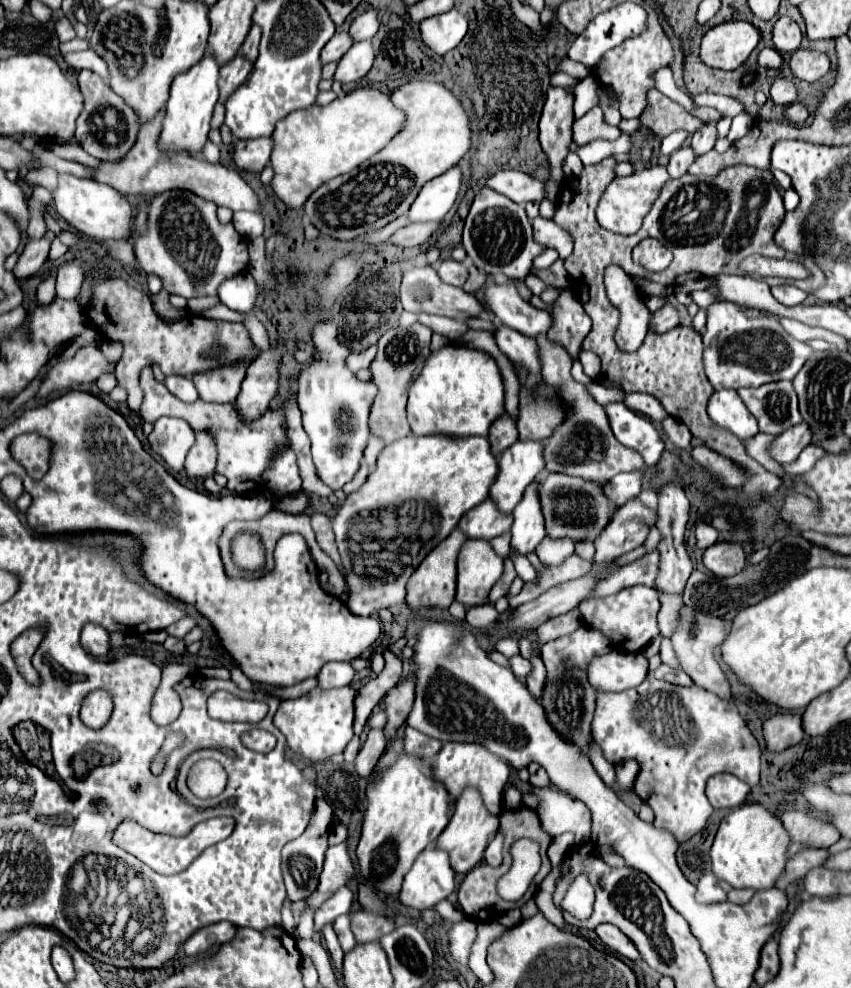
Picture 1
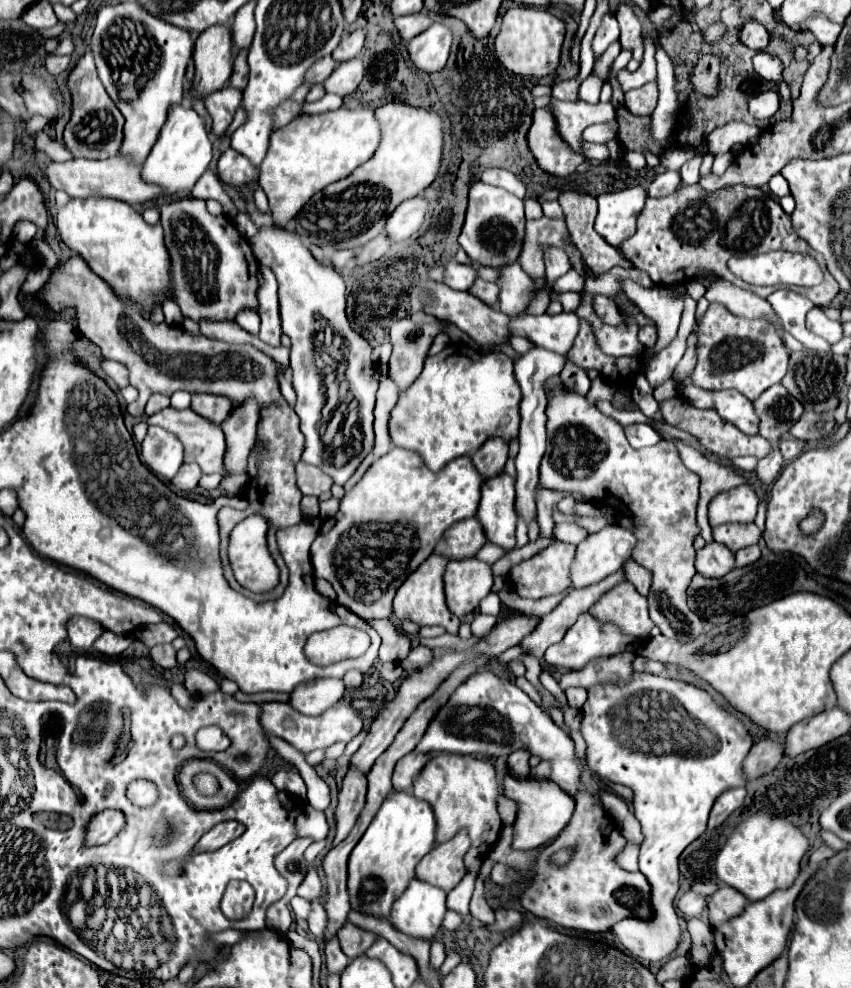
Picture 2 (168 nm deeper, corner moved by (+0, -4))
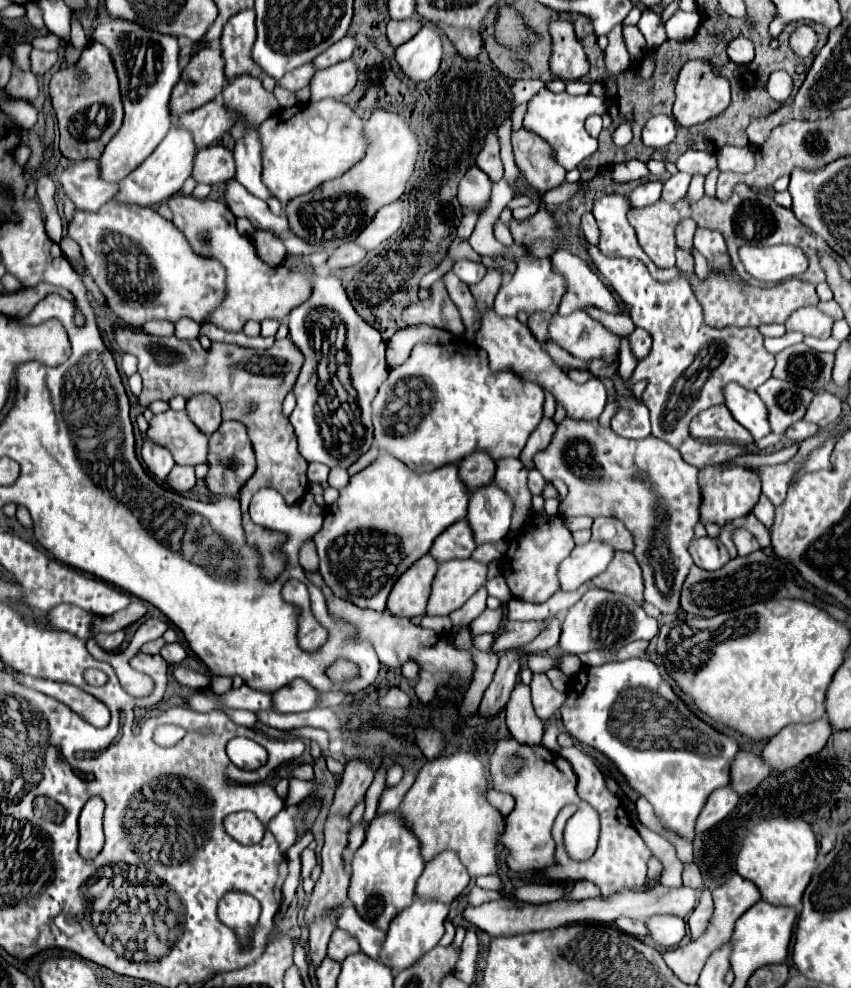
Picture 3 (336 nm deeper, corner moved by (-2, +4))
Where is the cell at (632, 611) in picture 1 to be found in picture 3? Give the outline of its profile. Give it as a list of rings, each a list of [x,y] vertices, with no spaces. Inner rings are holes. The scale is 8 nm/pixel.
[[[616,552],[614,560],[606,568],[606,572],[596,576],[592,582],[594,582],[594,586],[598,586],[602,590],[630,596],[638,606],[642,606],[642,602],[644,602],[642,600],[642,592],[644,592],[642,572],[640,572],[640,566],[638,566],[634,554],[630,554],[630,552]]]

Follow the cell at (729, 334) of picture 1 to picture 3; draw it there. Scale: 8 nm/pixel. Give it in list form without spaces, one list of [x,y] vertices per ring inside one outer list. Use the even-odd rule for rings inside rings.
[[[588,246],[588,254],[598,272],[630,308],[632,322],[648,330],[654,338],[652,352],[636,366],[632,374],[632,384],[638,380],[648,380],[642,400],[652,414],[652,434],[674,444],[682,458],[696,468],[722,464],[742,452],[748,452],[736,444],[709,444],[694,439],[688,431],[688,424],[698,412],[724,402],[722,388],[728,382],[738,382],[746,390],[756,390],[772,378],[776,360],[774,354],[764,348],[764,336],[760,330],[750,326],[714,328],[706,324],[702,304],[694,296],[690,282],[682,276],[676,276],[670,282],[656,282],[648,268],[636,258],[610,258],[594,246]]]

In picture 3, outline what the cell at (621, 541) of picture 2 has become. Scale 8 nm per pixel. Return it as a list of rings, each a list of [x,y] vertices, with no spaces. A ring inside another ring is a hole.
[[[590,540],[582,546],[576,546],[572,554],[560,564],[558,580],[562,590],[576,590],[584,582],[602,574],[614,558],[614,548],[604,542]]]

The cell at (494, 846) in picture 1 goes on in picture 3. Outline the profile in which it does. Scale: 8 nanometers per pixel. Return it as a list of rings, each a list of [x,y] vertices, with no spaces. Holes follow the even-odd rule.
[[[580,746],[562,748],[558,754],[570,762],[574,774],[578,776],[578,796],[582,800],[590,802],[596,808],[596,812],[600,814],[600,840],[598,840],[598,848],[596,848],[596,852],[594,852],[594,856],[590,860],[574,864],[570,858],[566,858],[566,854],[564,854],[563,831],[567,820],[575,813],[575,807],[572,805],[565,806],[556,817],[551,832],[554,842],[556,842],[554,864],[544,866],[538,872],[538,878],[542,880],[542,884],[588,880],[588,882],[592,882],[592,884],[596,884],[600,888],[602,896],[612,896],[612,894],[618,894],[620,890],[644,886],[648,882],[646,860],[650,856],[650,850],[644,846],[644,842],[638,836],[634,824],[630,822],[630,816],[628,816],[624,804],[620,802],[620,798],[616,798],[614,794],[608,792],[608,788],[604,784],[604,774],[598,770],[594,760],[588,754],[584,754],[584,750]]]

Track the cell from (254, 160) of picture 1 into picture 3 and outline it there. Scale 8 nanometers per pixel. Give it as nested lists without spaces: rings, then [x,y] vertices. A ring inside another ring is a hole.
[[[208,146],[198,152],[194,158],[194,172],[192,176],[196,182],[204,184],[222,184],[226,180],[232,180],[236,174],[236,162],[232,156],[232,150],[226,146]]]

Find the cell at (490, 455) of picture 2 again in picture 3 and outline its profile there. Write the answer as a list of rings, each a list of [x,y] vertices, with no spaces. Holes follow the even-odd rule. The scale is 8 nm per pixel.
[[[472,452],[470,456],[460,460],[460,478],[468,486],[468,490],[480,488],[482,484],[490,484],[496,474],[496,462],[488,452]]]

